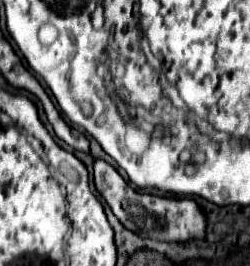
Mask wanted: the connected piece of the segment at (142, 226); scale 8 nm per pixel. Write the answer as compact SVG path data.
M105 160L95 162L95 188L105 198L105 202L111 206L119 222L141 238L153 238L159 242L187 242L187 240L205 238L207 218L197 206L197 202L191 198L163 198L163 196L137 192Z

